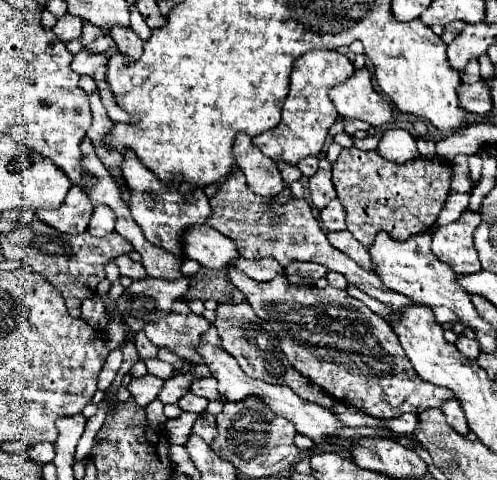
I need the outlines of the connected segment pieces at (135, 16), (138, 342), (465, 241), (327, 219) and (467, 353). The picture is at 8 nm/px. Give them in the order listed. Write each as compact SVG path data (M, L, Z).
M131 4L131 6L129 6L129 12L131 12L131 28L139 34L139 38L141 38L141 40L147 40L147 38L151 36L151 28L143 22L143 16L139 14L137 6L135 6L135 4Z
M137 332L137 334L135 334L135 346L137 346L137 354L141 356L141 360L157 358L159 348L157 348L153 342L149 342L149 338L147 338L143 332Z
M463 210L459 220L439 226L433 232L433 254L449 264L455 274L473 274L481 270L479 258L473 246L473 230L481 222L481 214L473 210Z
M335 198L327 204L327 208L321 212L321 222L325 230L343 230L345 228L345 210L341 202Z
M459 334L455 346L459 348L459 352L463 352L465 358L475 360L479 356L479 342L477 340L469 340L465 334Z

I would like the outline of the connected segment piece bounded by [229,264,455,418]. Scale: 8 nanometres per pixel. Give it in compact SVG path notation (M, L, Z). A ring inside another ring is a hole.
M233 264L229 268L229 278L231 282L245 294L247 302L255 310L255 314L267 322L271 322L273 332L279 336L279 346L287 354L291 366L309 378L313 384L321 386L329 396L337 398L339 402L351 404L357 410L375 416L375 418L397 418L405 412L419 414L419 410L429 410L429 408L441 408L443 402L455 398L451 390L443 386L435 386L431 382L421 380L415 374L415 368L411 362L407 362L407 356L403 354L403 348L397 340L397 334L393 328L381 318L375 316L375 312L367 310L367 306L355 298L349 298L345 290L337 288L325 288L319 290L317 286L297 286L289 284L283 274L275 276L271 282L255 282L241 274Z

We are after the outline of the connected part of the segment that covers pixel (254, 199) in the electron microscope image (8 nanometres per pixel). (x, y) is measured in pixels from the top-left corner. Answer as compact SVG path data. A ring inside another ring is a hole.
M235 168L223 182L217 184L217 194L211 198L211 208L213 208L213 212L209 218L209 226L219 230L223 236L235 240L243 258L249 258L249 260L273 258L281 266L289 266L293 260L325 264L329 270L341 272L349 284L359 286L359 290L381 300L385 306L389 306L393 310L399 310L399 308L411 304L411 300L407 296L389 290L377 278L375 272L363 270L357 262L349 260L343 252L331 248L325 232L321 230L319 222L315 220L315 216L311 212L311 206L307 204L307 200L291 198L289 202L279 204L275 198L273 200L259 198L257 194L253 194L247 188L243 172Z

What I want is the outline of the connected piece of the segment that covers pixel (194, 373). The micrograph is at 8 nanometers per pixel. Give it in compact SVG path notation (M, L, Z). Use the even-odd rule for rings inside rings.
M197 364L197 366L195 366L191 372L187 372L187 374L177 372L177 374L173 374L171 378L167 378L167 380L163 382L163 388L161 388L161 392L157 394L157 398L159 398L163 404L177 402L177 400L189 390L191 382L195 382L195 380L199 380L199 378L203 378L203 376L211 376L211 372L207 370L207 366L203 366L203 364Z

